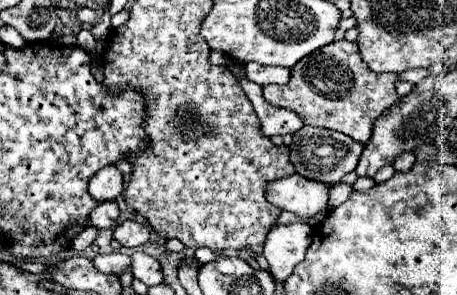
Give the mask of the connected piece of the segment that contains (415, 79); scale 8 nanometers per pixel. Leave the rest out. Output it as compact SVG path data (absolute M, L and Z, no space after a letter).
M412 69L412 71L398 73L398 79L400 81L410 81L412 85L418 85L426 75L428 75L428 69Z

